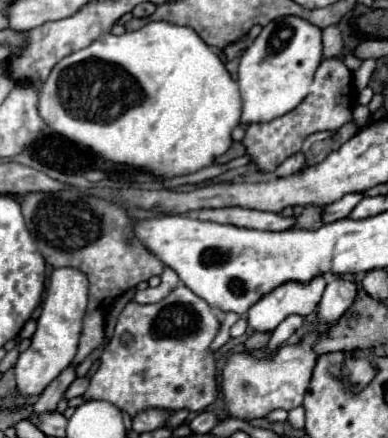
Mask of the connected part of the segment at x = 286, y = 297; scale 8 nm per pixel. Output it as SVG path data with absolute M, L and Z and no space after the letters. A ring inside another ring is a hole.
M315 276L315 280L309 280L307 284L281 284L279 288L275 288L275 292L269 292L267 296L263 296L263 300L255 302L249 308L249 328L259 332L271 332L289 314L307 316L315 312L325 286L325 276Z

